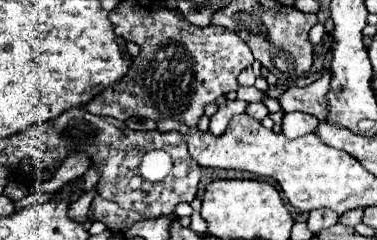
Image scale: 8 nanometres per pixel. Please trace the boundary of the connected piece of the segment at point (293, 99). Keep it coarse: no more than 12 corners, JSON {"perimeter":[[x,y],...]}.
{"perimeter":[[331,76],[305,88],[287,90],[283,112],[307,112],[327,120]]}

